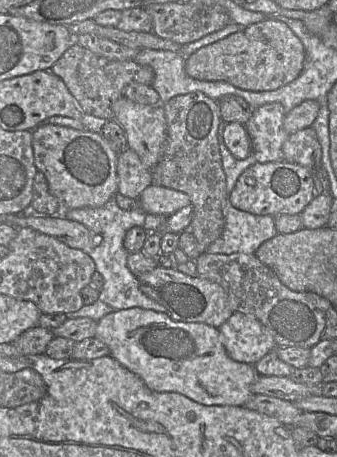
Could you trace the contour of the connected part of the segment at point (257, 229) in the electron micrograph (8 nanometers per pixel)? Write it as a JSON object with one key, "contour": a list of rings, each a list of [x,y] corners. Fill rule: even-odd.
{"contour":[[[226,199],[223,204],[224,229],[205,253],[254,254],[257,248],[276,234],[274,217],[253,215],[234,208]]]}

